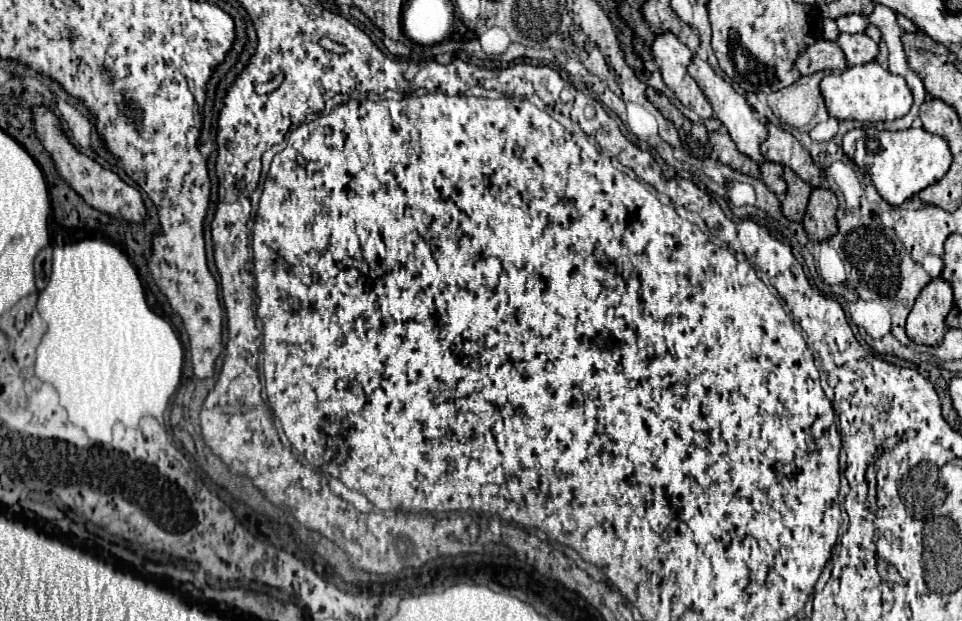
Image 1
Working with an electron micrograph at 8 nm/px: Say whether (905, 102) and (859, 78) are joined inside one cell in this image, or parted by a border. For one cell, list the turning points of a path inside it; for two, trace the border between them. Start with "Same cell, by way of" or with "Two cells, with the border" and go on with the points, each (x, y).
Same cell, by way of (875, 102)

